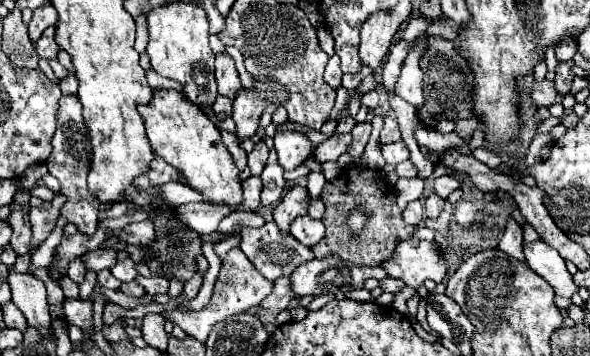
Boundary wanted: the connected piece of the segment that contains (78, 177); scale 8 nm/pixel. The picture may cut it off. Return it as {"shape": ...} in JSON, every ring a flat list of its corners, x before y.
{"shape":[[62,96,60,100,58,126,52,138,52,146,54,150,46,160,46,166,48,166,48,172,60,180,60,192,66,196,66,204,60,208,60,216,66,218,66,222,72,222,78,228,78,232,90,236,98,228,98,212,106,210,108,206,100,204,98,198,86,186,86,176,90,170,90,142,84,130,82,106,76,96]]}

